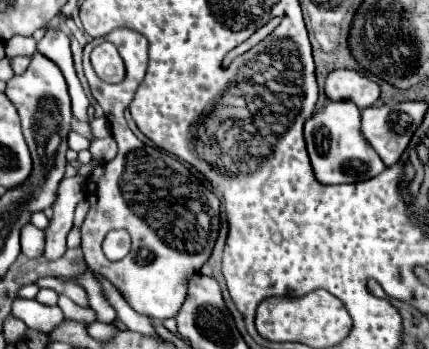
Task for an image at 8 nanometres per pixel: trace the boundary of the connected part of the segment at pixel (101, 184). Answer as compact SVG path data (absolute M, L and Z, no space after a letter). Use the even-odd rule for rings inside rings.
M114 30L106 38L98 38L84 48L84 74L88 78L92 96L102 106L106 118L90 122L94 138L112 136L118 142L114 160L94 168L88 178L86 198L90 212L82 224L82 252L88 266L102 270L114 286L124 294L126 302L138 312L154 320L174 318L186 298L186 284L192 274L210 258L214 240L220 226L220 200L200 180L186 172L186 166L164 150L148 148L142 144L126 124L124 110L132 102L138 84L142 82L148 66L148 42L142 34L132 30ZM100 42L112 42L126 66L126 76L118 84L104 82L96 76L90 64L90 52ZM110 230L126 230L132 236L132 250L120 262L112 262L102 252L102 240Z

